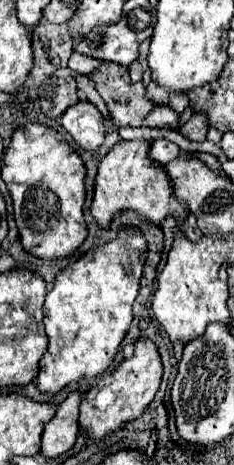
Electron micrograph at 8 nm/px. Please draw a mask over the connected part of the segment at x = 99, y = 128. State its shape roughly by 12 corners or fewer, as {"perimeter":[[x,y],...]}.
{"perimeter":[[79,100],[61,126],[85,150],[105,142],[97,106]]}

